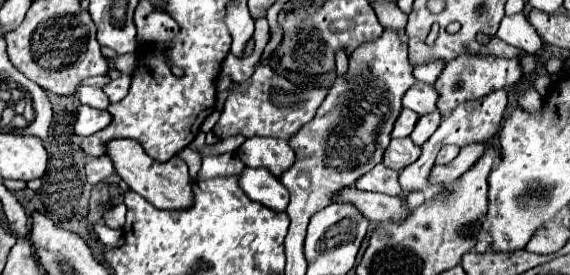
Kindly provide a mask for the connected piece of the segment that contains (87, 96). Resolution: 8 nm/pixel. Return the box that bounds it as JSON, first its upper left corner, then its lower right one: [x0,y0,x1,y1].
[79,86,109,110]

